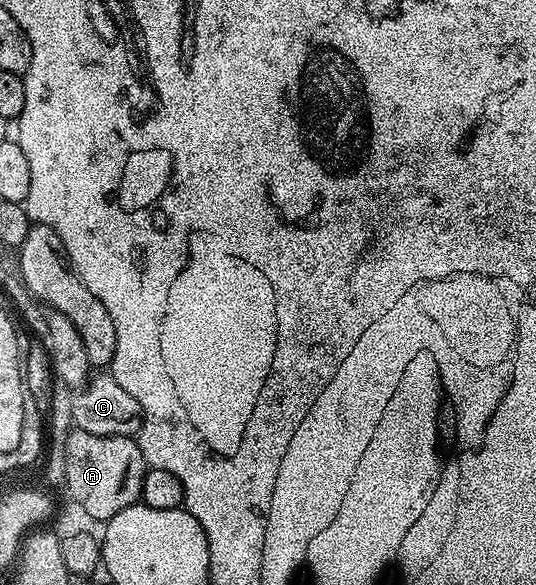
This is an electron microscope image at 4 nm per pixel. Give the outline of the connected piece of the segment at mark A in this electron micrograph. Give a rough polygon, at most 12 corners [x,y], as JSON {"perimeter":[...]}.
{"perimeter":[[67,436],[65,488],[91,520],[136,503],[138,439]]}

